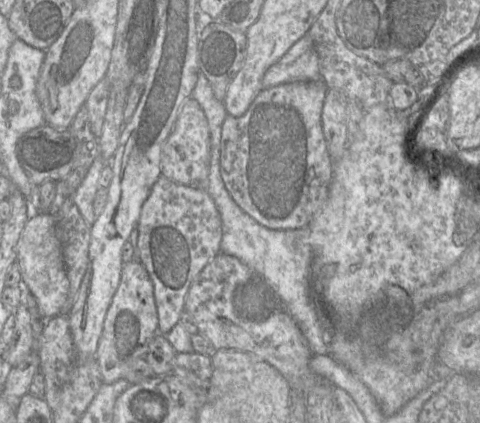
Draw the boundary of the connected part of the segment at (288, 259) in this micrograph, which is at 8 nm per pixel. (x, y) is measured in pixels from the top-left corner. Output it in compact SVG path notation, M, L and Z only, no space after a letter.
M200 72L191 93L202 108L209 127L210 163L207 174L206 191L213 199L222 222L220 253L235 256L263 280L274 295L283 303L299 327L312 354L328 355L329 346L325 329L318 318L318 307L313 301L311 286L311 263L313 251L309 245L307 226L298 229L269 229L246 214L232 199L220 174L220 141L222 126L227 116L224 101L218 100L206 77Z

